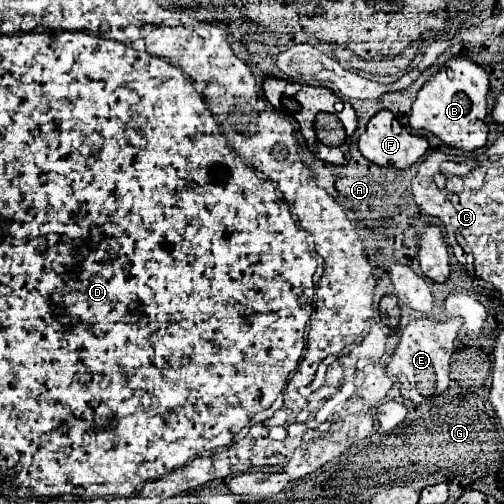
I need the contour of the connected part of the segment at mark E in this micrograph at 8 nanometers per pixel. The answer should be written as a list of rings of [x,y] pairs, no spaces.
[[[424,317],[400,329],[400,343],[396,347],[396,353],[390,357],[390,363],[386,369],[398,379],[400,395],[412,405],[420,407],[422,403],[426,403],[426,399],[442,395],[448,389],[450,359],[454,353],[454,341],[456,341],[460,325],[462,325],[460,319],[436,323]]]

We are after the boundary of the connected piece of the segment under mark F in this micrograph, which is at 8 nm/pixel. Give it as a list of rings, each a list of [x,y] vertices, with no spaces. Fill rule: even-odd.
[[[380,111],[380,113],[376,113],[370,119],[366,131],[360,137],[358,149],[374,165],[380,165],[380,167],[396,167],[396,169],[410,169],[428,151],[428,141],[424,137],[412,135],[406,127],[402,127],[398,123],[398,119],[396,119],[394,113]]]

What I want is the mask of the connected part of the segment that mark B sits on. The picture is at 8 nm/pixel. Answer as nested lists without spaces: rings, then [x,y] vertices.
[[[468,57],[450,59],[448,65],[418,91],[410,113],[410,127],[430,131],[442,139],[444,145],[466,153],[482,149],[488,141],[488,91],[488,75],[480,65],[472,63]]]

